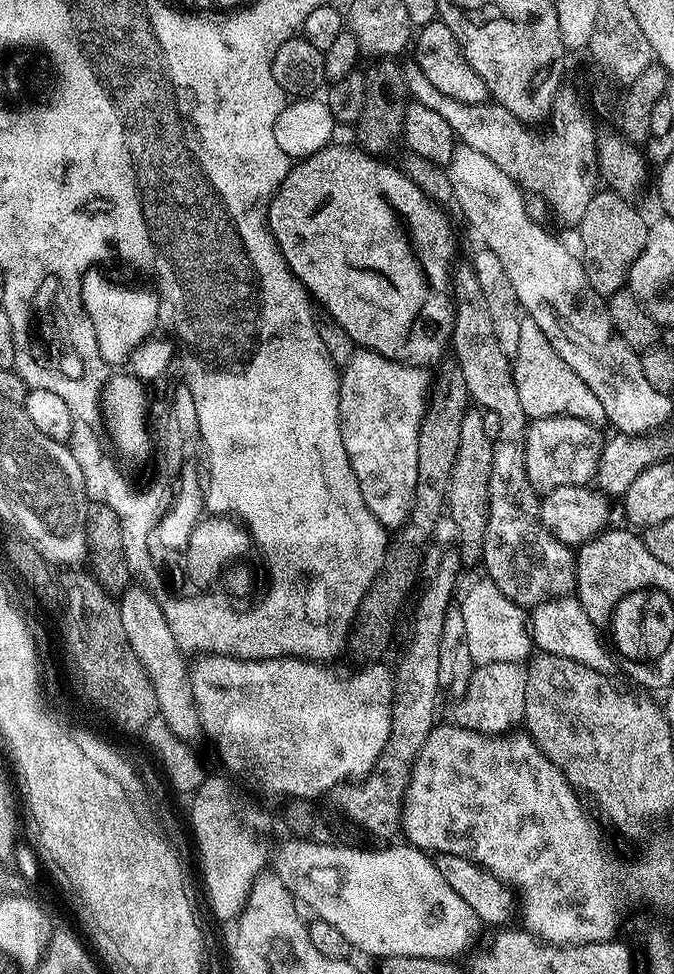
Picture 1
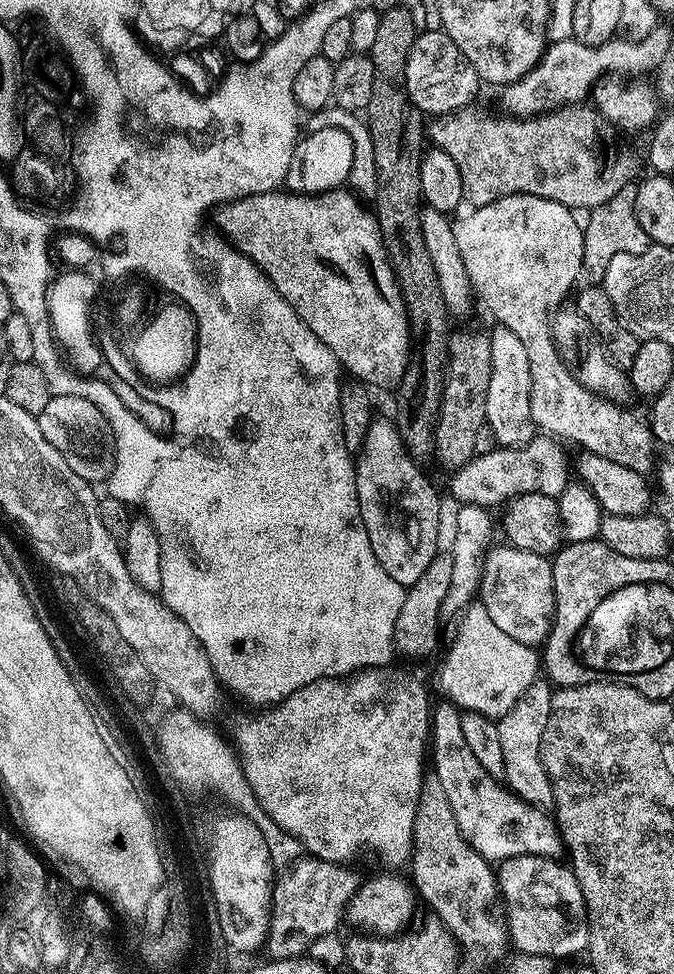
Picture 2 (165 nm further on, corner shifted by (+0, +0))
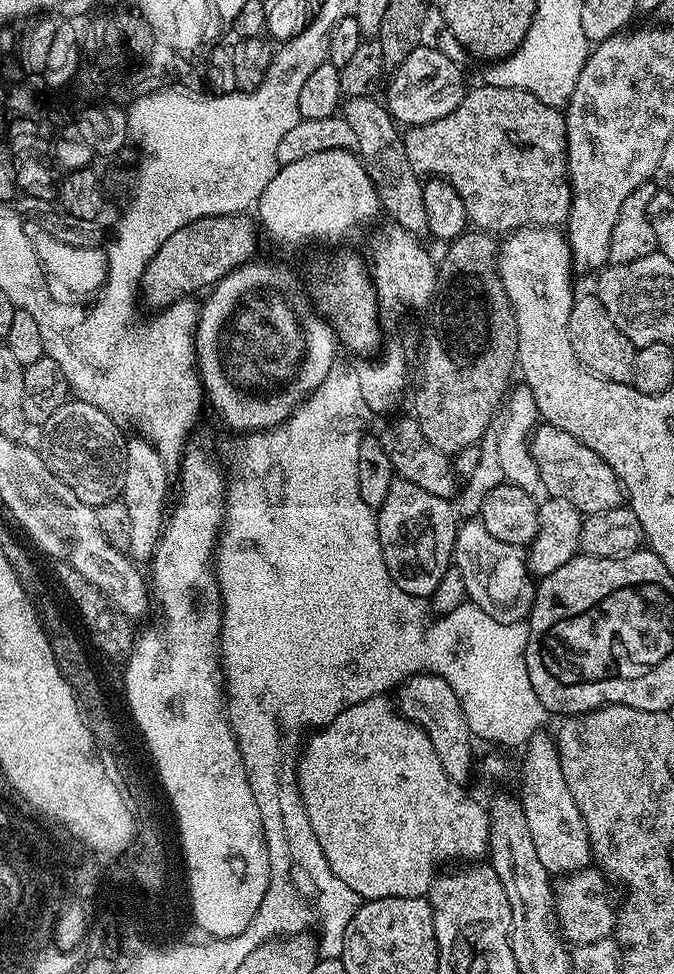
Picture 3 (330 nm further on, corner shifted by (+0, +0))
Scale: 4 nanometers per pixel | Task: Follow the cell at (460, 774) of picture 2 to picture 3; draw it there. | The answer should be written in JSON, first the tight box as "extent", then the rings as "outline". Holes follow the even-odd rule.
{"extent":[394,674,474,784],"outline":[[[427,674],[410,676],[399,685],[396,694],[394,703],[400,715],[405,720],[419,724],[421,730],[430,738],[430,746],[434,746],[434,754],[438,754],[442,770],[446,770],[446,774],[450,774],[454,782],[464,784],[467,781],[468,771],[472,768],[474,737],[468,728],[466,714],[458,702],[458,694],[450,690],[450,682],[446,682],[446,678]]]}

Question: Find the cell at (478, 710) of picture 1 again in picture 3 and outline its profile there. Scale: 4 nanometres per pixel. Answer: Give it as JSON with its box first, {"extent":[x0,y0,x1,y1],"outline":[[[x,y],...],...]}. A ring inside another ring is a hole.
{"extent":[520,731,592,876],"outline":[[[538,731],[529,740],[526,751],[520,801],[534,850],[537,851],[542,866],[551,875],[564,876],[581,871],[592,860],[589,836],[581,812],[574,805],[574,798],[571,797],[569,786],[562,775],[555,741],[549,733],[546,735],[545,731]]]}

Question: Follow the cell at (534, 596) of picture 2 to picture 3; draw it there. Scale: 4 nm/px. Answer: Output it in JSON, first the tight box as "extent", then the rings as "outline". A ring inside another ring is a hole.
{"extent":[454,518,536,624],"outline":[[[468,518],[456,530],[454,567],[461,572],[467,599],[471,603],[477,604],[482,610],[486,610],[486,614],[490,614],[490,618],[507,624],[519,624],[527,621],[532,610],[532,604],[536,600],[536,584],[530,575],[526,552],[523,547],[510,545],[494,538],[494,534],[490,534],[490,530],[486,530],[486,526],[479,518]]]}

